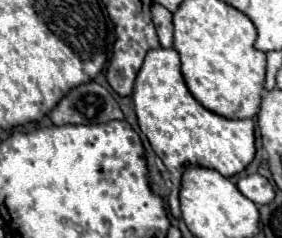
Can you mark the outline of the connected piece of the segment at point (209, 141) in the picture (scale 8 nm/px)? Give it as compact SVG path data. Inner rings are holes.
M156 48L146 54L136 76L132 100L142 134L150 140L152 150L170 172L172 192L167 203L175 218L181 215L178 194L184 162L218 170L222 176L230 178L240 174L254 158L254 122L250 118L230 120L206 110L186 88L180 74L180 56L174 48Z

